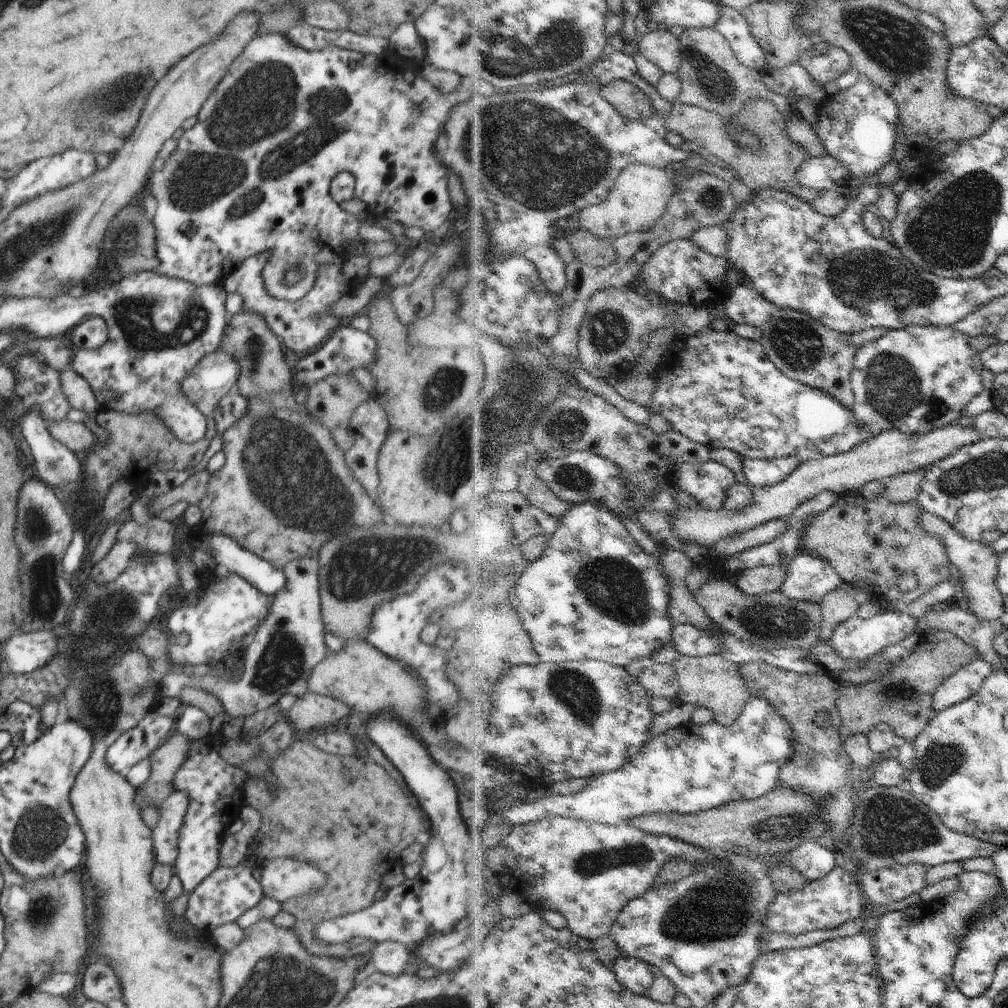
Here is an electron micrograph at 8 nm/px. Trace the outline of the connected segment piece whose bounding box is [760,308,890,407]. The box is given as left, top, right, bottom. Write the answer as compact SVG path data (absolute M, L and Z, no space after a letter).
M778 309L775 313L775 319L767 328L763 328L764 335L760 340L770 353L773 361L790 378L803 382L805 385L823 390L824 393L835 396L842 404L847 407L853 407L856 399L856 389L853 385L853 374L857 368L857 356L868 345L879 341L883 336L887 336L889 329L878 327L860 334L851 335L850 333L841 333L828 328L823 322L816 320L813 316L800 311L790 309Z

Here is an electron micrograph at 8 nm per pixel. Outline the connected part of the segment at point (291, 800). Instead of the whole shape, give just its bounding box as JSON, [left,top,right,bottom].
[244,736,424,957]

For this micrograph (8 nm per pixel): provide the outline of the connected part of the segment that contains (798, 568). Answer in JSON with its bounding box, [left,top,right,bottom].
[782,551,846,605]

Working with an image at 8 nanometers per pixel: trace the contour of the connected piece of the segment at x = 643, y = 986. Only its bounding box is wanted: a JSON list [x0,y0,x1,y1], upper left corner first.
[613,955,657,995]

